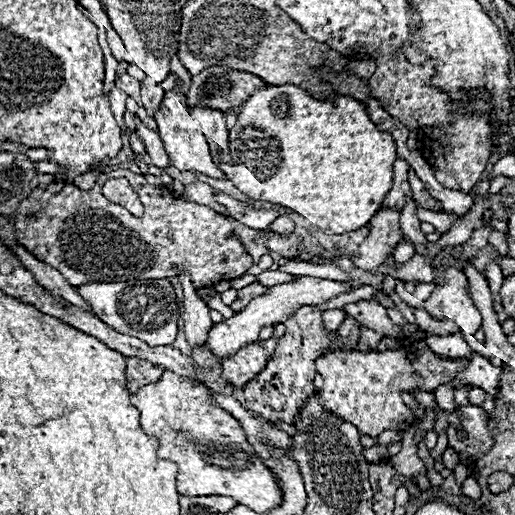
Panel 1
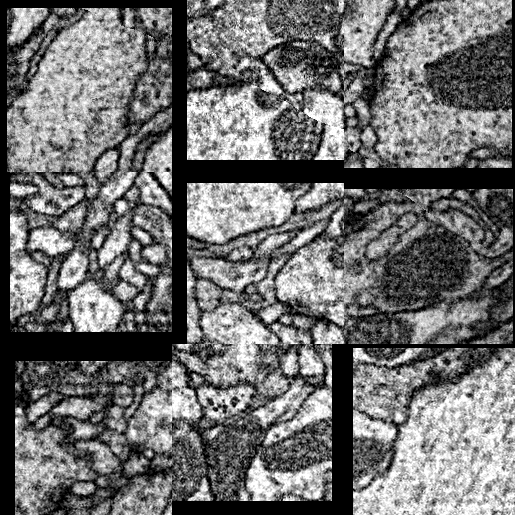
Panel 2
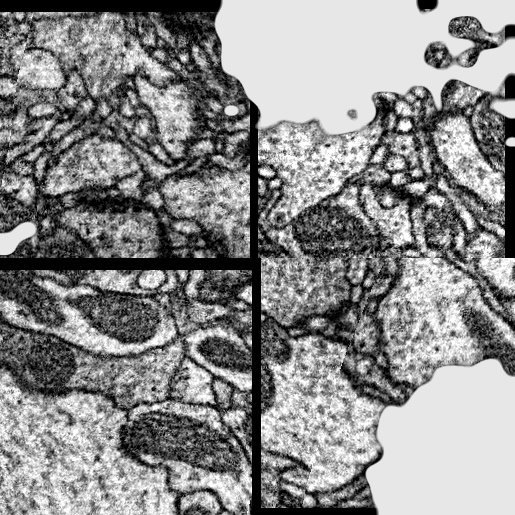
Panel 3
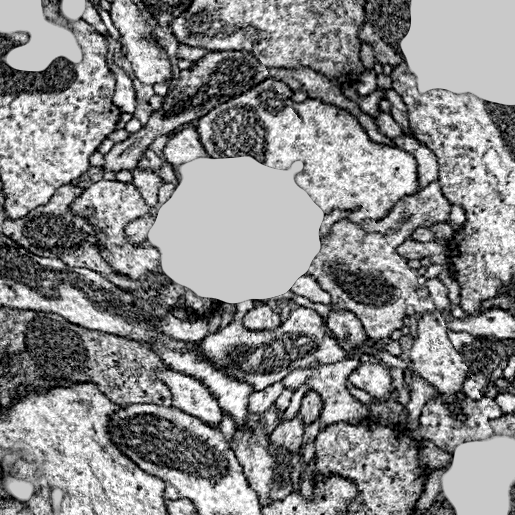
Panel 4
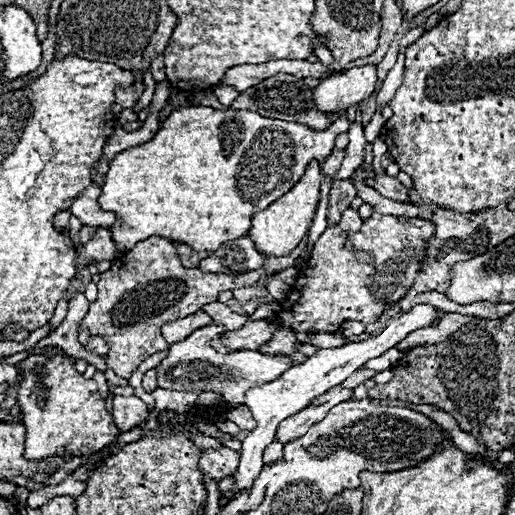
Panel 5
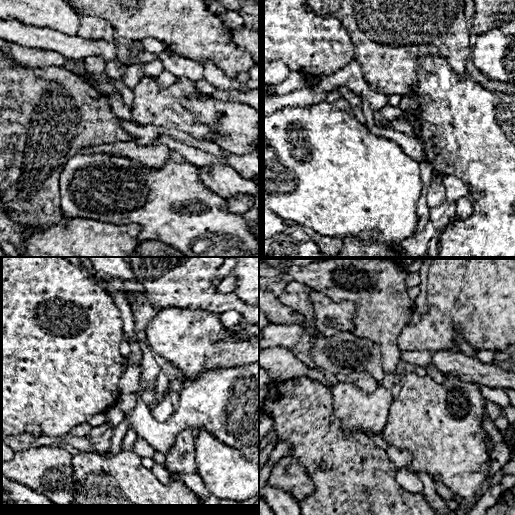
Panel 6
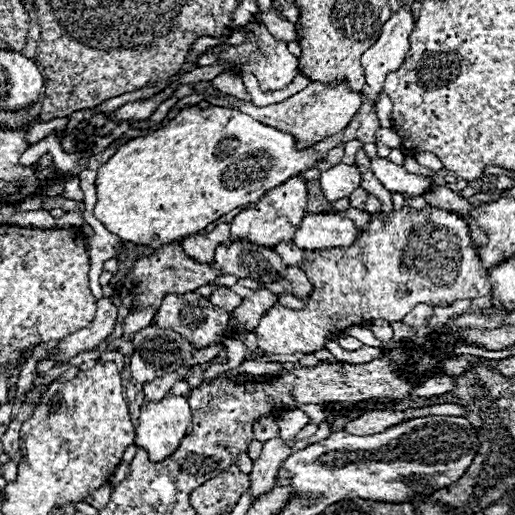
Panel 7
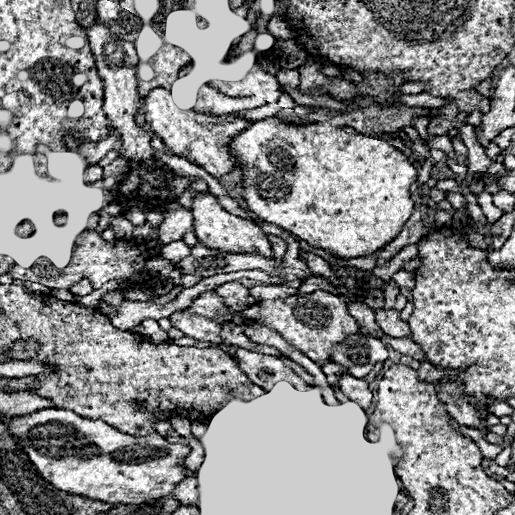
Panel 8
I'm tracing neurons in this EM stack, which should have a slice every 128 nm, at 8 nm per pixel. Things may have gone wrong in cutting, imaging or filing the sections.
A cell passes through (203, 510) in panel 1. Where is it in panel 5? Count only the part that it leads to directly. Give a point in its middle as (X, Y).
(346, 510)

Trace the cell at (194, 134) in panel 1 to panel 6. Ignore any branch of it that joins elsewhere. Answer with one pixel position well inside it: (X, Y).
(224, 474)

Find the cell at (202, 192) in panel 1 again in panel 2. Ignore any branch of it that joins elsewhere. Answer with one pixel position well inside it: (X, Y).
(308, 236)

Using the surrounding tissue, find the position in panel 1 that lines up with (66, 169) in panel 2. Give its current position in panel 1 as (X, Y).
(468, 159)

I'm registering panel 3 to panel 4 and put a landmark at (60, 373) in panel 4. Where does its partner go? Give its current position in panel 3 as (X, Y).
(52, 399)

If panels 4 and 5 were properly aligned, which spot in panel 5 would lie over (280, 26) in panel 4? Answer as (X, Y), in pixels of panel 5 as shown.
(248, 32)

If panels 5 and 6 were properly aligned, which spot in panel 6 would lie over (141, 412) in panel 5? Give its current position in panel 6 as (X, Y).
(368, 403)

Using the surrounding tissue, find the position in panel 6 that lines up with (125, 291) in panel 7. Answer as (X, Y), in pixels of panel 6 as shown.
(395, 301)

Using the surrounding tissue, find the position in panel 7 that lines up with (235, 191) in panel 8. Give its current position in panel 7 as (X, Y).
(266, 186)

